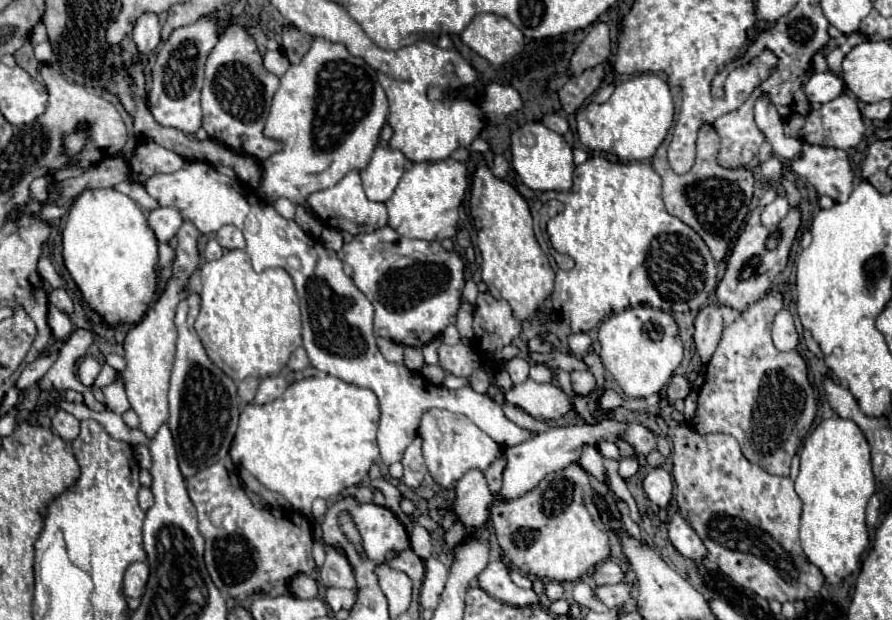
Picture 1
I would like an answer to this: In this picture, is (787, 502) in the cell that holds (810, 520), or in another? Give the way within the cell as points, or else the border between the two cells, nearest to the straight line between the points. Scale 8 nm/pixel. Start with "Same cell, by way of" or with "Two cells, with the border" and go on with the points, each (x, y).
Two cells, with the border (795, 489), (799, 499), (802, 501), (800, 542), (807, 559), (823, 572), (826, 582)

